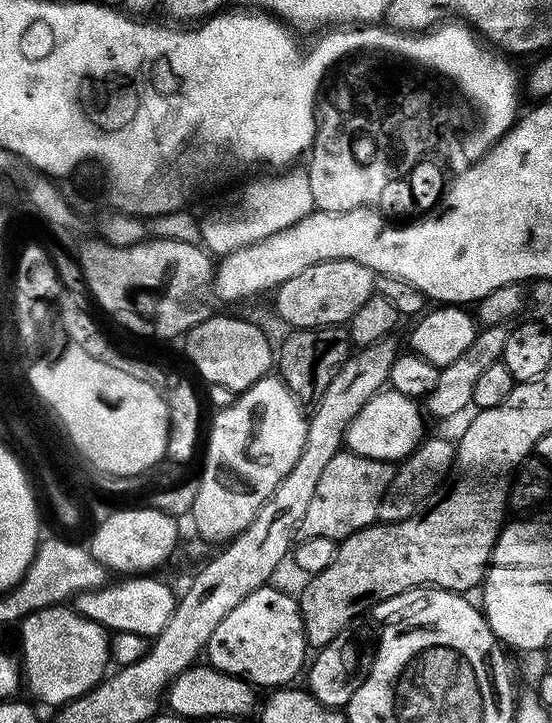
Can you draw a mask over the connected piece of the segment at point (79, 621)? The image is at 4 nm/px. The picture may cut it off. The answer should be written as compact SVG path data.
M68 606L37 608L23 617L18 627L20 627L20 652L24 655L22 676L26 681L26 688L29 688L42 703L63 706L70 700L85 696L90 689L95 688L101 680L105 679L109 671L108 636L110 637L110 632L103 624L85 616L83 611L71 612Z

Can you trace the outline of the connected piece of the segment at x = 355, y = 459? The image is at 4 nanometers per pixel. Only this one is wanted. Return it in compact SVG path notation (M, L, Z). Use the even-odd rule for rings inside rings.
M351 450L341 451L330 459L322 471L313 500L309 504L306 524L313 528L313 533L343 538L377 523L380 499L387 492L393 475L391 463L357 456Z

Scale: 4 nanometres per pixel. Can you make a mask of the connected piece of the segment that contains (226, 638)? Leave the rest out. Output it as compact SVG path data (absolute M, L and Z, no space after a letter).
M272 587L256 588L242 598L234 610L214 626L206 649L207 663L216 672L225 672L225 677L236 677L252 686L261 684L267 690L291 685L306 664L304 617L300 615L297 597Z

